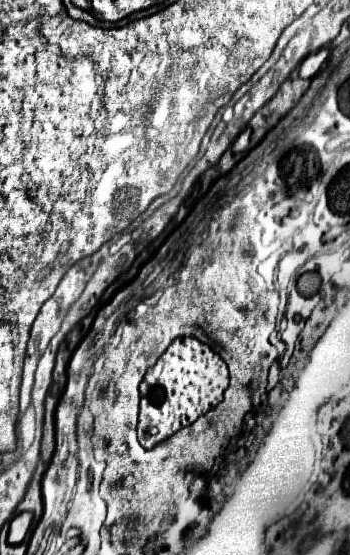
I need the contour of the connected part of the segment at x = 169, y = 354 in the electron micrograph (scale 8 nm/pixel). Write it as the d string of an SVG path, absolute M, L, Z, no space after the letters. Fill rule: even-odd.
M178 337L162 353L154 367L148 369L140 385L140 421L138 441L142 447L152 449L172 437L182 427L192 425L200 415L206 415L222 401L228 387L228 367L212 351L210 345L200 343L196 337ZM148 427L158 427L156 435L148 435Z

